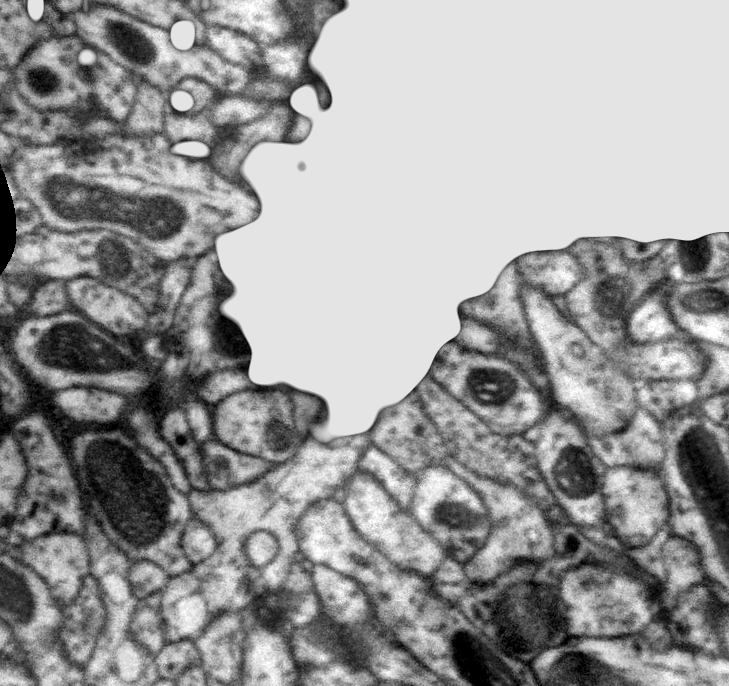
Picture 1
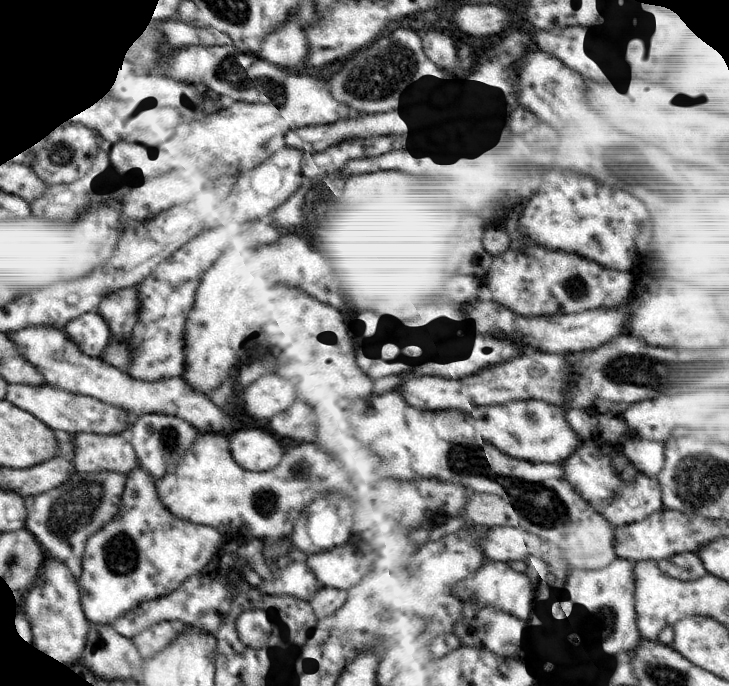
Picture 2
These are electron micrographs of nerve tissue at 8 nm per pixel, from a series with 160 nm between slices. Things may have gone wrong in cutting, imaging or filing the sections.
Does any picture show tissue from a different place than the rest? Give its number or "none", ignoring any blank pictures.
none

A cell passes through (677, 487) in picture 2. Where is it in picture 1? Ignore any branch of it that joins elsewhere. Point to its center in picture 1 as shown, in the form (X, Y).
(637, 504)

